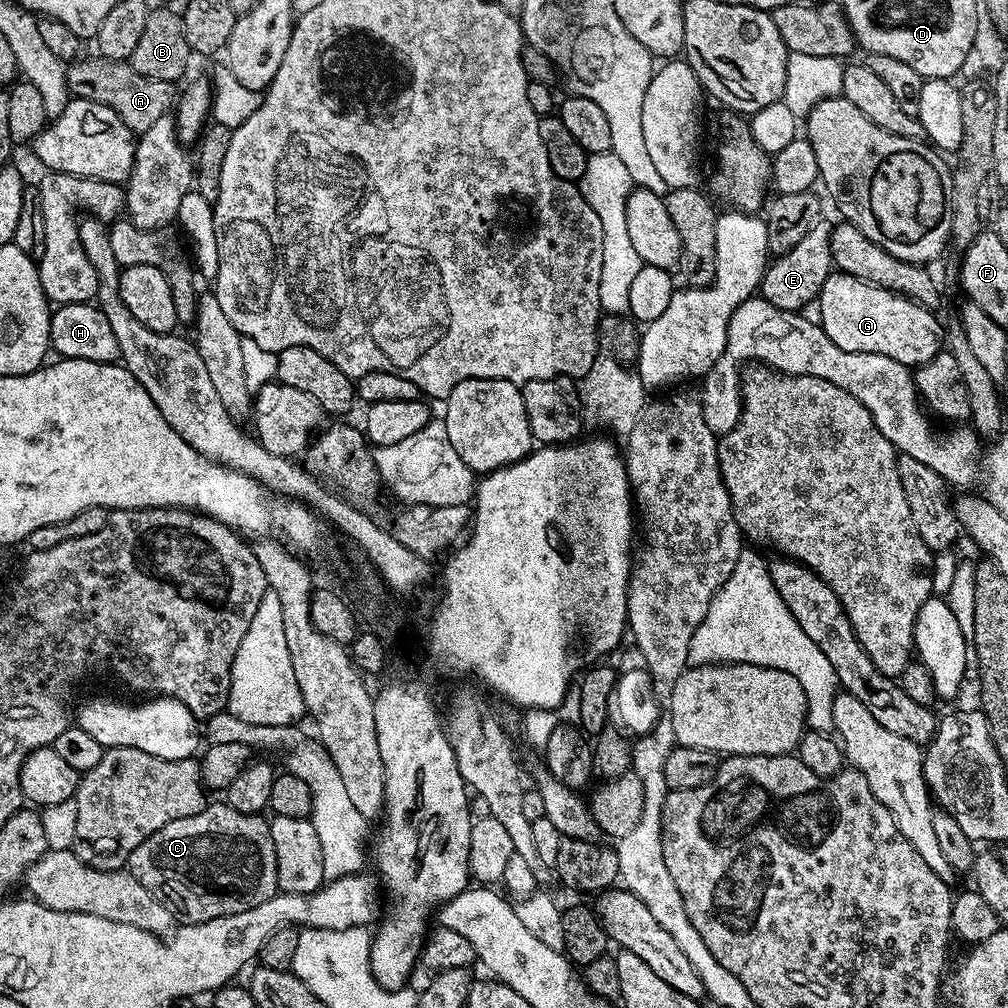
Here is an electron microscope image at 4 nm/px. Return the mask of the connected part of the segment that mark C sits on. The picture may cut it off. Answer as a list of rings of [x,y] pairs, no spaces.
[[[227,802],[220,804],[209,803],[198,814],[190,814],[186,818],[178,818],[174,822],[166,822],[166,826],[162,826],[162,830],[158,830],[154,834],[150,834],[150,838],[146,838],[140,846],[132,851],[127,862],[134,878],[138,878],[138,882],[142,882],[142,886],[146,886],[146,890],[150,890],[150,894],[154,898],[158,898],[158,902],[162,902],[170,909],[173,917],[177,921],[185,924],[201,924],[202,922],[210,922],[214,918],[222,918],[226,914],[242,914],[242,910],[250,910],[254,906],[258,906],[258,902],[266,902],[271,896],[277,895],[278,889],[278,862],[274,858],[274,838],[270,838],[270,823],[260,814],[242,814],[238,810],[234,810]]]

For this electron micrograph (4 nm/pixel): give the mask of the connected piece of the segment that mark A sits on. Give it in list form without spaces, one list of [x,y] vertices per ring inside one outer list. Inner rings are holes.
[[[92,54],[89,60],[77,59],[67,65],[68,90],[73,97],[102,102],[102,106],[110,106],[126,126],[130,126],[133,134],[150,130],[158,118],[169,115],[178,99],[178,88],[170,81],[158,81],[155,78],[143,77],[122,60],[108,60],[105,56]]]

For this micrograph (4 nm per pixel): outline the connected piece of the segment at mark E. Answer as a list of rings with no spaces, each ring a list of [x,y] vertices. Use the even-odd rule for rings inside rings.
[[[821,222],[784,255],[777,255],[767,265],[764,278],[760,283],[758,292],[763,299],[768,300],[774,306],[778,306],[787,312],[799,312],[811,300],[817,299],[826,282],[826,278],[834,271],[832,255],[830,254],[830,234],[832,228],[827,223]]]

